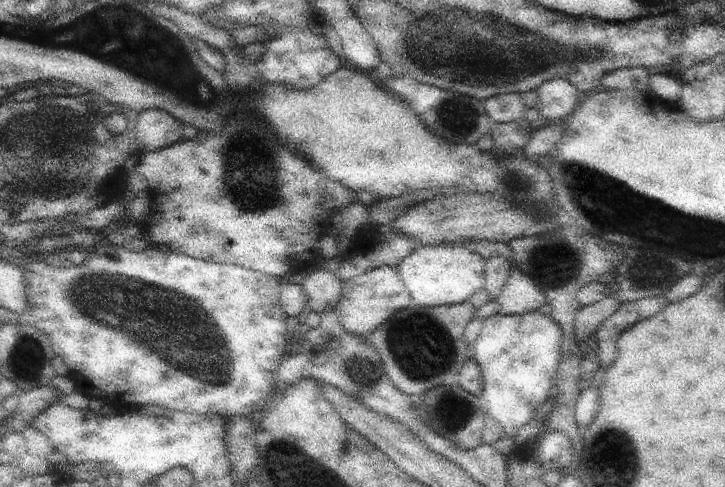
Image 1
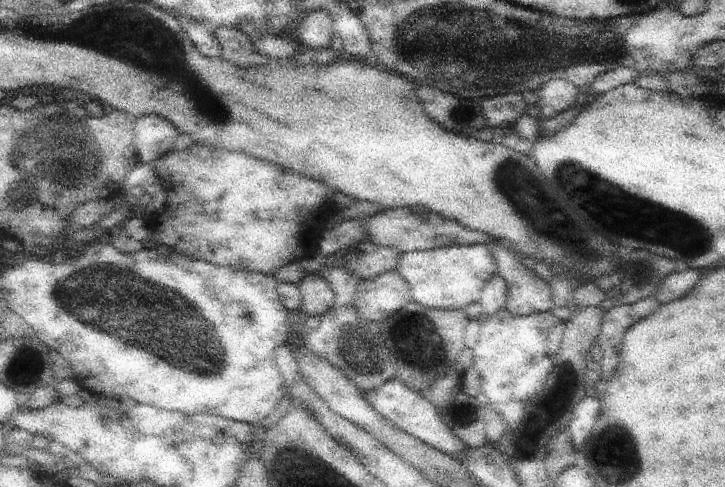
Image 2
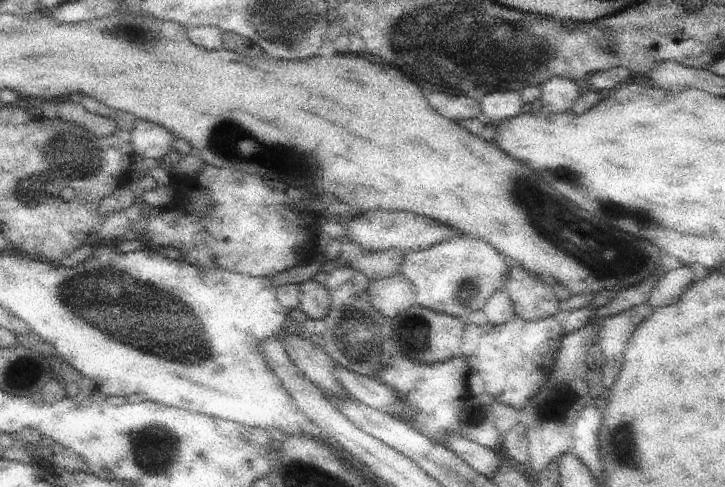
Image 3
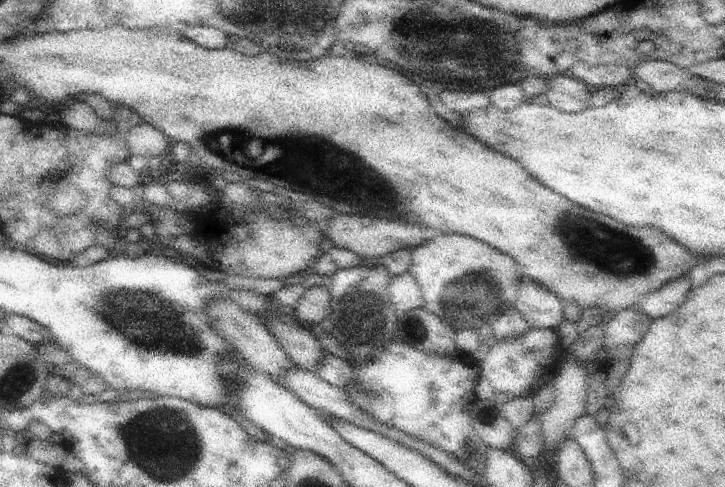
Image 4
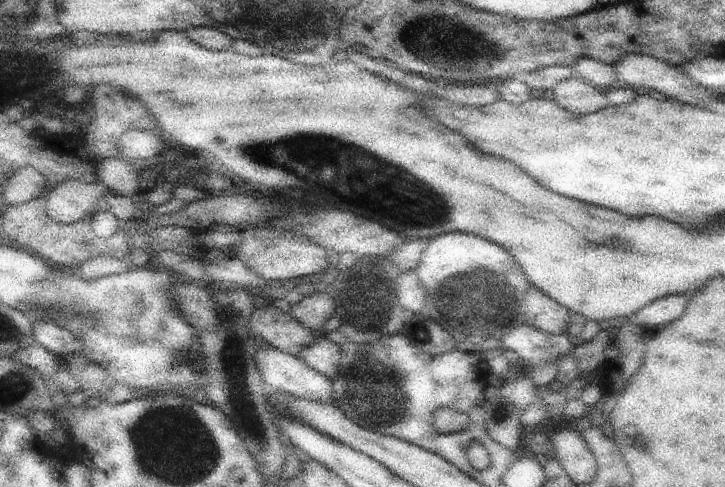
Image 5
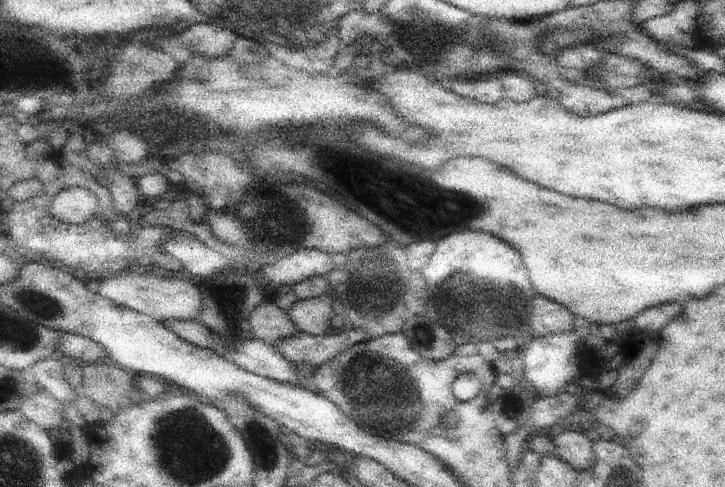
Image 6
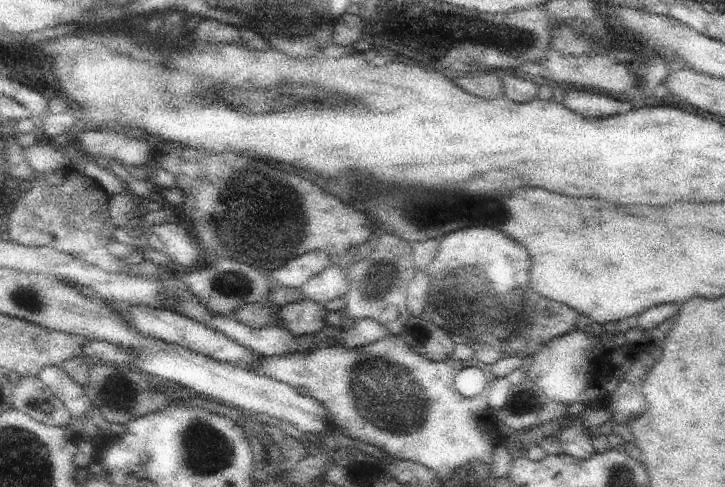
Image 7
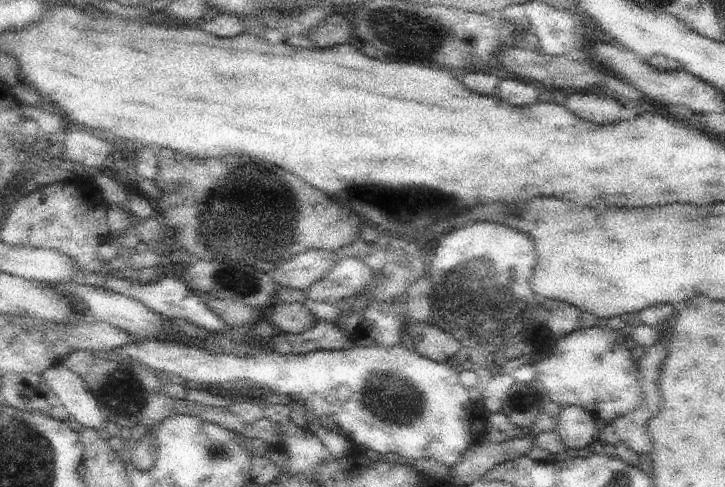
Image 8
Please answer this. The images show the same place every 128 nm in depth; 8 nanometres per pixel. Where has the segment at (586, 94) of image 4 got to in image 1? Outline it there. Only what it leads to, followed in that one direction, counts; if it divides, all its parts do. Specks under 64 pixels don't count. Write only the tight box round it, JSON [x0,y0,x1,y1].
[535,78,583,122]

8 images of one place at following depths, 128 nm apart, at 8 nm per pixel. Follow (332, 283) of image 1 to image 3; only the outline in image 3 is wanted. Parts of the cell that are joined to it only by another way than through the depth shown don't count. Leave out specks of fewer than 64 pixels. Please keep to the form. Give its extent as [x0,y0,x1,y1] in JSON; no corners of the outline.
[299,280,331,325]

